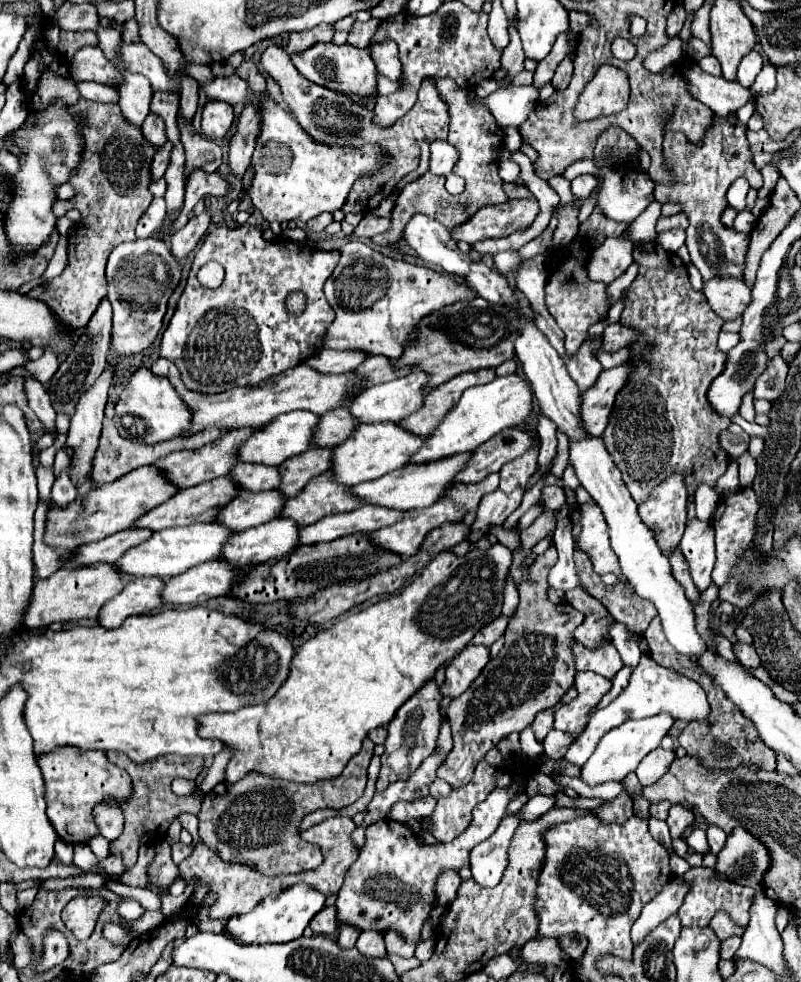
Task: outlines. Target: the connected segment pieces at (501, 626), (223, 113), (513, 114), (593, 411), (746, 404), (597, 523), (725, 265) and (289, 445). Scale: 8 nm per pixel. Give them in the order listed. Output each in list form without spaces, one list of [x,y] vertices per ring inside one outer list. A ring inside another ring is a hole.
[[[499,616],[497,620],[493,620],[485,628],[481,628],[481,632],[477,632],[477,636],[473,638],[473,644],[481,644],[481,646],[487,646],[489,648],[493,642],[497,642],[505,634],[507,622],[509,620],[505,616]]]
[[[209,100],[201,112],[201,128],[207,138],[223,138],[233,128],[233,106],[221,100]]]
[[[533,84],[499,88],[487,98],[479,98],[475,90],[469,90],[469,102],[485,104],[501,128],[507,126],[519,128],[531,114],[531,108],[535,108],[537,100],[539,100],[539,88]]]
[[[625,362],[617,368],[603,370],[595,386],[581,396],[581,416],[589,434],[601,436],[601,432],[605,432],[609,412],[613,410],[613,400],[617,398],[617,392],[621,392],[621,386],[625,386],[625,380],[633,374],[633,368],[637,368],[637,364]]]
[[[753,391],[748,392],[744,397],[743,397],[743,402],[741,404],[741,408],[739,409],[740,415],[747,421],[749,422],[754,422],[755,421],[755,411],[753,407]]]
[[[597,504],[581,506],[581,536],[577,546],[585,550],[593,560],[593,570],[603,576],[607,572],[613,572],[619,576],[619,580],[625,580],[619,570],[619,560],[609,544],[609,528],[605,524],[605,516]]]
[[[715,116],[713,126],[705,132],[705,138],[699,144],[691,144],[681,132],[671,136],[671,130],[669,130],[669,134],[665,134],[665,140],[663,140],[663,152],[665,152],[665,160],[669,164],[669,168],[673,168],[675,174],[677,174],[679,186],[655,186],[655,200],[659,204],[669,204],[669,202],[681,204],[683,212],[687,214],[689,230],[687,230],[687,242],[685,244],[687,244],[687,250],[691,254],[691,262],[695,264],[695,268],[703,276],[703,282],[709,282],[715,276],[729,276],[729,278],[743,280],[745,254],[749,250],[749,234],[743,234],[743,232],[737,232],[731,226],[725,226],[721,222],[721,214],[729,206],[725,194],[727,194],[727,188],[733,180],[744,176],[750,187],[755,190],[759,190],[763,185],[760,171],[753,168],[753,164],[751,164],[751,152],[749,152],[749,144],[747,144],[747,138],[745,138],[745,126],[735,116],[729,116],[729,118]]]
[[[297,410],[297,412],[287,412],[271,420],[265,428],[259,428],[241,448],[239,448],[239,460],[241,462],[253,462],[253,464],[269,464],[269,466],[279,466],[283,464],[289,456],[297,456],[305,452],[309,446],[313,446],[313,432],[317,432],[317,420],[321,420],[313,412]]]

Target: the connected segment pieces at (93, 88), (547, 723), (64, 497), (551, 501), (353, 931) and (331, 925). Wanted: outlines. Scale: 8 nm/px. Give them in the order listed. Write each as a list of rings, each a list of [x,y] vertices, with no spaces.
[[[77,82],[77,90],[83,98],[95,100],[95,102],[109,102],[109,100],[117,102],[119,100],[117,90],[105,84],[97,84],[97,82]]]
[[[549,708],[545,712],[539,712],[537,718],[535,718],[535,722],[531,724],[531,728],[533,728],[533,732],[535,732],[535,736],[537,736],[539,742],[543,742],[545,736],[553,730],[553,712],[555,710],[557,708]]]
[[[65,470],[65,472],[55,480],[51,498],[53,498],[53,502],[55,502],[59,508],[65,508],[65,504],[71,504],[71,502],[75,500],[75,496],[77,496],[77,490],[75,490],[75,486],[73,486],[73,482],[69,480],[67,470]]]
[[[545,486],[545,508],[549,510],[559,510],[567,502],[565,490],[561,486]]]
[[[339,928],[339,936],[337,936],[337,944],[341,944],[341,948],[353,948],[357,942],[359,930],[357,928]]]
[[[325,906],[309,924],[315,934],[329,936],[337,930],[337,920],[335,920],[335,906]]]

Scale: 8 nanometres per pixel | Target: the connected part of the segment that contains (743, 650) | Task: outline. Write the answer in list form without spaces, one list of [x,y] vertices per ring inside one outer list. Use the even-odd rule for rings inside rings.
[[[741,644],[739,650],[735,652],[735,656],[737,656],[737,660],[741,660],[741,664],[745,664],[747,668],[759,668],[759,666],[761,666],[761,660],[759,660],[755,648],[749,646],[749,644]]]

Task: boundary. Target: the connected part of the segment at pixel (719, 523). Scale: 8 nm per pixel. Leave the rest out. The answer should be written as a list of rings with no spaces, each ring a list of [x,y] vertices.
[[[743,488],[737,490],[725,498],[721,498],[725,504],[725,510],[721,516],[717,516],[713,520],[713,528],[715,528],[715,544],[717,544],[717,562],[713,568],[713,582],[717,586],[723,586],[725,582],[729,582],[731,572],[739,566],[739,560],[745,552],[745,548],[749,546],[755,534],[755,514],[757,514],[757,496],[751,488]]]

